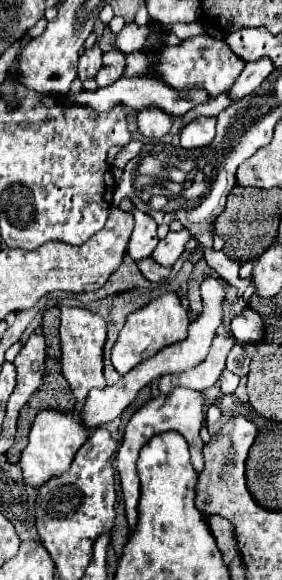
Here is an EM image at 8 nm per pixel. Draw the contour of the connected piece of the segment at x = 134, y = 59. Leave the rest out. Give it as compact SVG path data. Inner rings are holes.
M203 35L203 37L179 41L175 45L165 45L165 51L161 51L161 55L155 59L145 57L141 51L129 53L123 77L133 77L135 73L143 73L149 67L153 67L161 75L161 79L167 79L167 83L173 85L173 89L181 91L181 89L201 87L201 89L207 89L211 97L217 97L219 93L229 91L229 87L241 75L245 61L237 59L237 55L233 55L233 51L223 39L213 39Z

